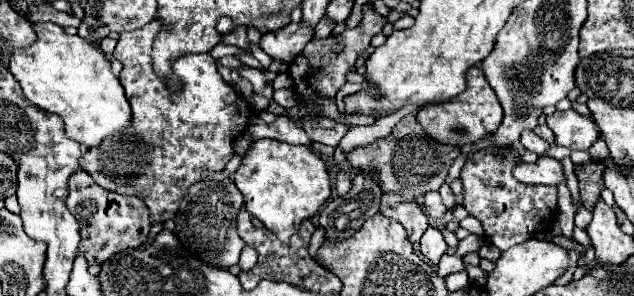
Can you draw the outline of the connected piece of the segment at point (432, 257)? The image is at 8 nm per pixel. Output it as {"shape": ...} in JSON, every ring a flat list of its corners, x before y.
{"shape":[[428,226,428,230,424,232,424,236,420,238,420,252,434,264,438,266,442,254,446,254,448,250,448,244,444,242,444,236,438,228,432,228]]}

